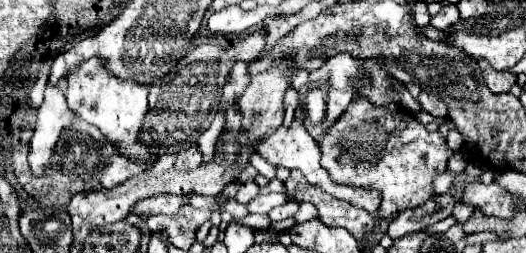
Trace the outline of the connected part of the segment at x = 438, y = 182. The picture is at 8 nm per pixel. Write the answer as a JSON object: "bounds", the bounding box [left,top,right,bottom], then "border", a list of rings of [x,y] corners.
{"bounds":[434,172,456,194],"border":[[[444,172],[444,174],[436,176],[436,180],[434,180],[434,192],[436,192],[436,194],[448,192],[454,180],[456,180],[456,174],[452,174],[452,172]]]}

